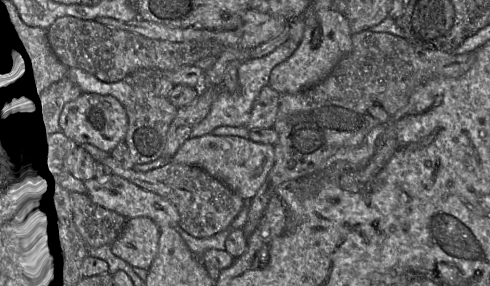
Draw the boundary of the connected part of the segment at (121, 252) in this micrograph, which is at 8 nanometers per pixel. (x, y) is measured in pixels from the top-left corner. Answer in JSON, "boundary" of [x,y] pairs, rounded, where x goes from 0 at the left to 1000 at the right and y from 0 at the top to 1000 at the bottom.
{"boundary":[[[284,759],[255,780],[224,874],[269,937],[302,944],[320,892],[322,860],[322,794],[308,766]]]}

